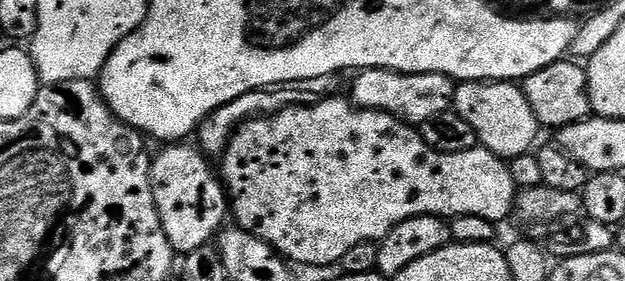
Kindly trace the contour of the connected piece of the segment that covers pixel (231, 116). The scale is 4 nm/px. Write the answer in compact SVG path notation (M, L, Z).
M326 74L322 78L310 78L309 80L294 82L293 84L276 84L273 88L250 90L246 94L242 94L242 98L234 98L234 102L222 106L218 110L214 110L200 123L198 129L198 137L200 136L200 141L198 141L199 147L209 157L223 157L224 147L228 145L228 140L232 136L232 133L240 125L245 124L247 120L258 116L271 116L272 113L281 112L282 109L289 106L317 104L319 100L337 95L341 91L340 80L341 77L337 74Z

